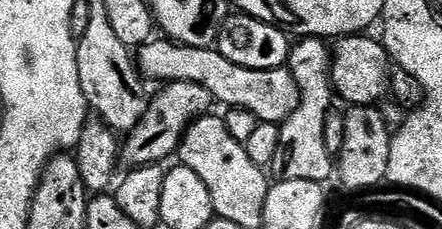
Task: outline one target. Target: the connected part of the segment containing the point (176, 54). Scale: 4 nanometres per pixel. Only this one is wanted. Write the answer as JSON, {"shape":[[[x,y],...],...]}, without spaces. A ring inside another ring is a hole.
{"shape":[[[154,39],[139,49],[139,69],[150,82],[199,83],[211,91],[214,102],[225,104],[229,109],[246,109],[255,115],[258,122],[266,125],[280,125],[295,111],[301,98],[299,87],[288,67],[272,69],[252,69],[239,67],[231,59],[223,59],[216,47],[204,49],[179,45],[172,39]],[[161,40],[161,41],[160,41]],[[141,53],[141,57],[140,57]],[[149,77],[150,78],[149,78]]]}

